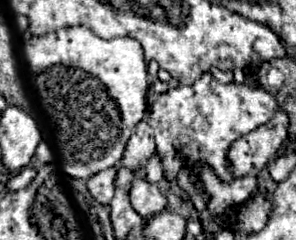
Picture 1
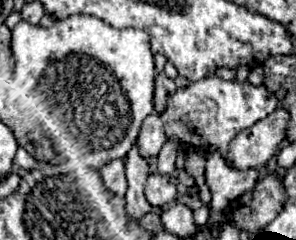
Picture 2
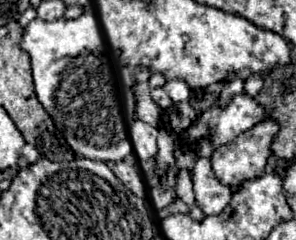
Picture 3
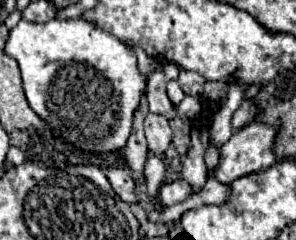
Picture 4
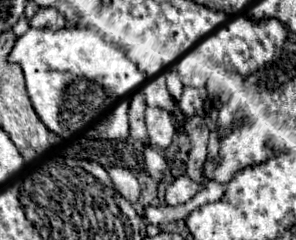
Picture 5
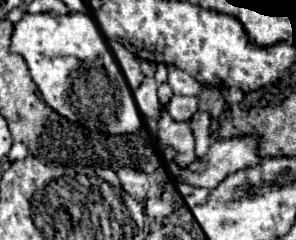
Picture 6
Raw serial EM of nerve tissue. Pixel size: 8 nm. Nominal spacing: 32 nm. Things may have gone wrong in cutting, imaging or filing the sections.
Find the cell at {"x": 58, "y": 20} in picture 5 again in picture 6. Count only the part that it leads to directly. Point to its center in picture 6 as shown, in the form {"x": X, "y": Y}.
{"x": 42, "y": 4}

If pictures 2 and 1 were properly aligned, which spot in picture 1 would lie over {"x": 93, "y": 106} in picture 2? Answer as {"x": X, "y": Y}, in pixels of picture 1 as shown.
{"x": 77, "y": 115}

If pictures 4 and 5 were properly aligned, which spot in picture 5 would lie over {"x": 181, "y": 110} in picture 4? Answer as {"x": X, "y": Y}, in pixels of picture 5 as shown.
{"x": 183, "y": 105}

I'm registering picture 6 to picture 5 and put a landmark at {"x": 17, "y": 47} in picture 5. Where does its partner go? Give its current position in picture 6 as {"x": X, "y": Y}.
{"x": 17, "y": 36}

